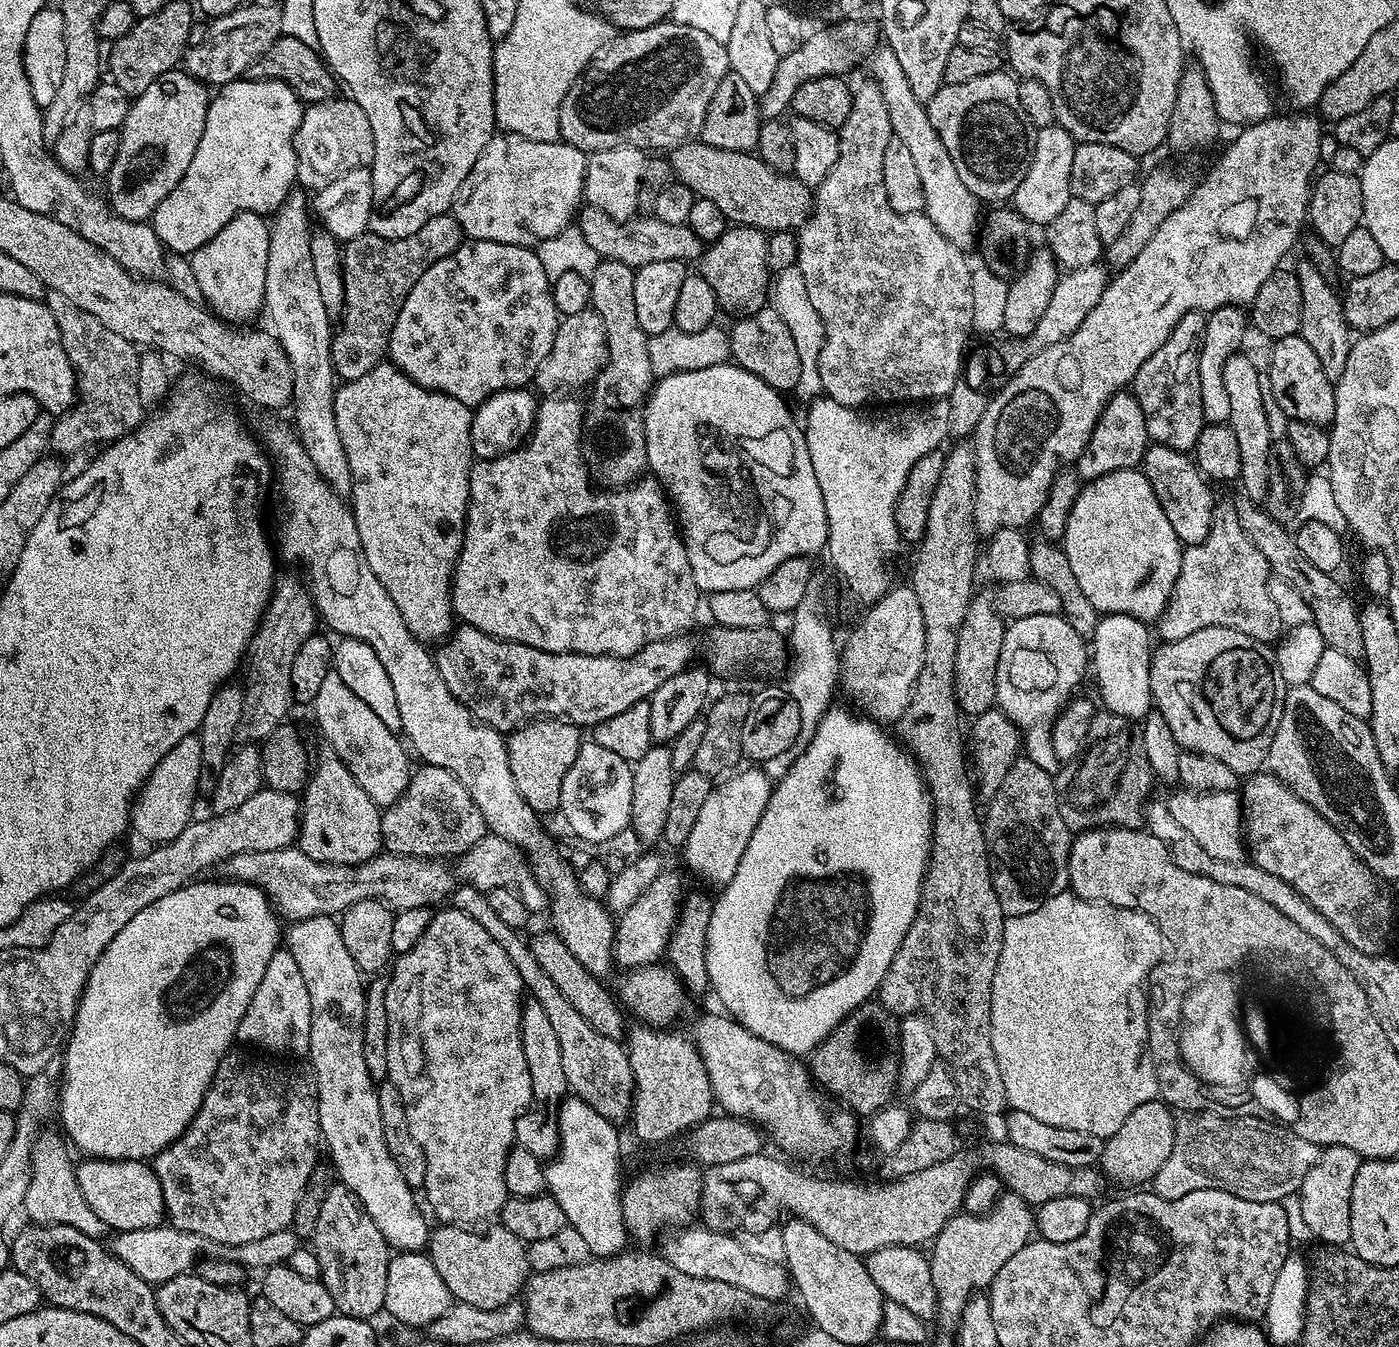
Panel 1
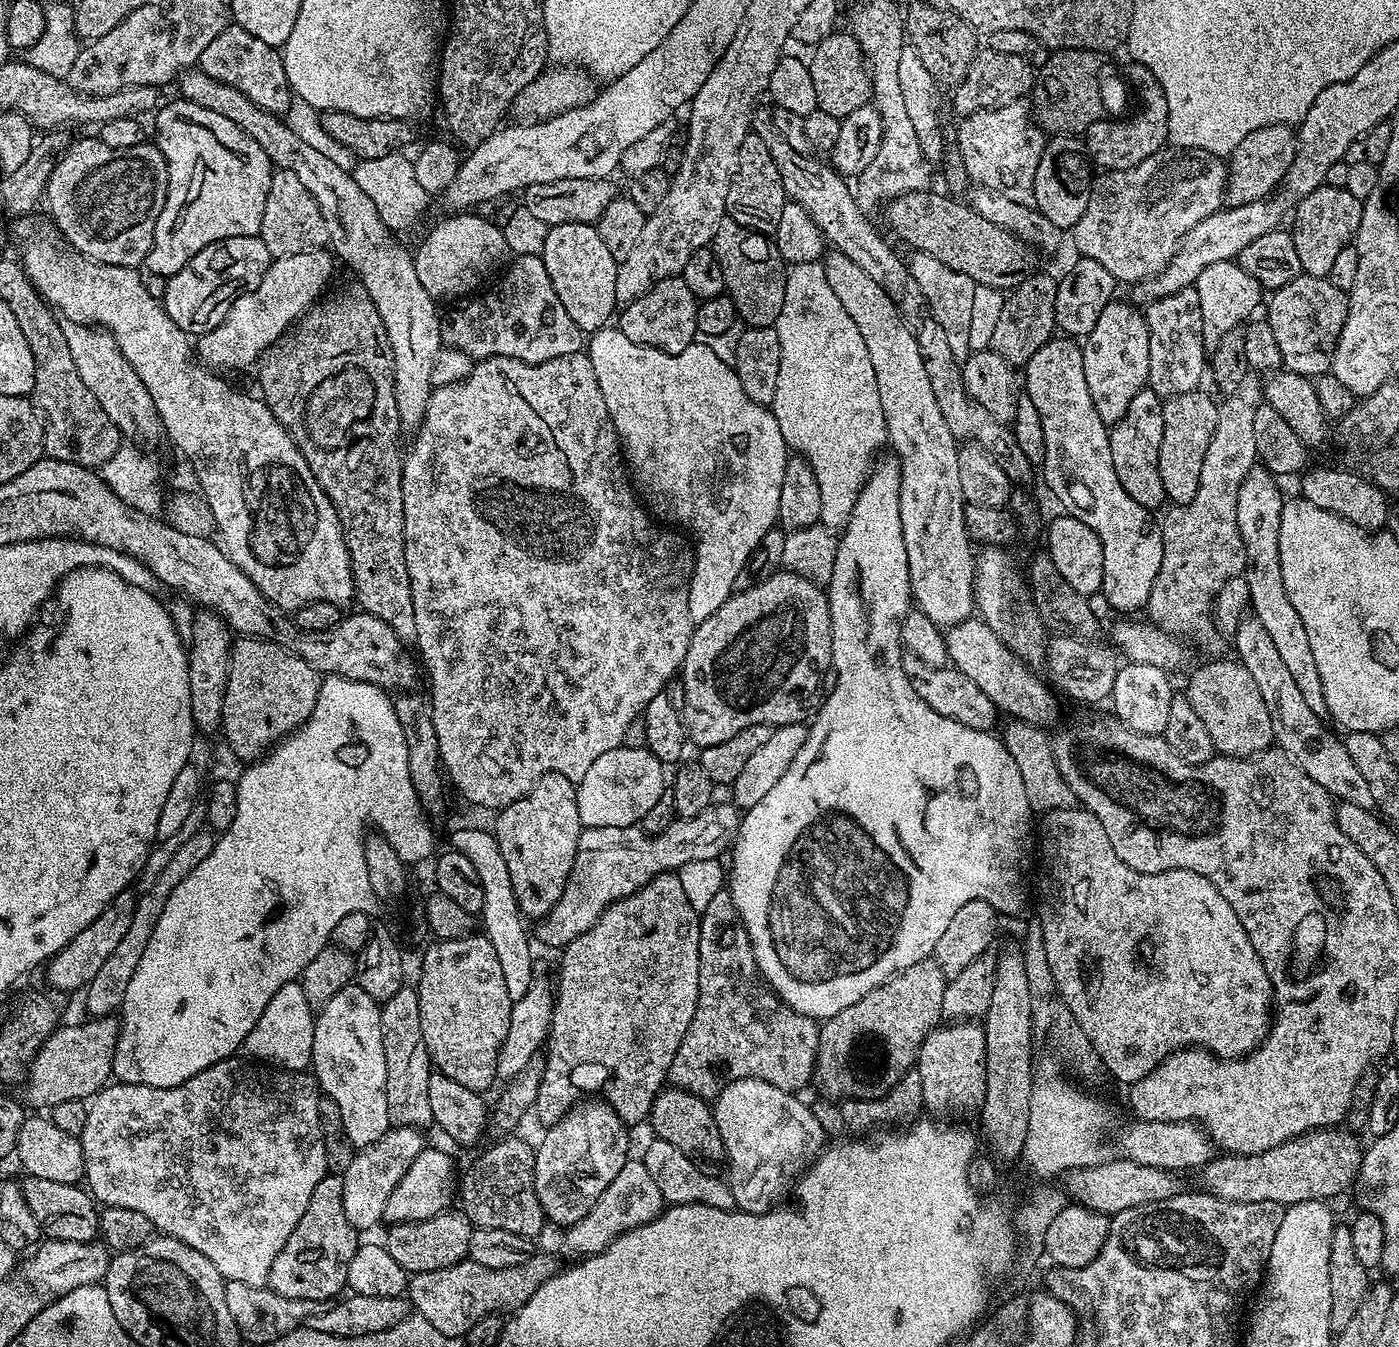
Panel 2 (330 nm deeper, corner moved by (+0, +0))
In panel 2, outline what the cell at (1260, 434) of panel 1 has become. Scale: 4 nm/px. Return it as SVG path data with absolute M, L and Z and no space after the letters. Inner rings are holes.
M1257 466L1246 474L1242 486L1238 490L1238 530L1246 550L1246 567L1242 573L1250 586L1250 608L1254 618L1266 626L1282 662L1290 669L1298 690L1310 705L1310 710L1321 718L1328 716L1326 698L1322 694L1322 674L1318 674L1318 666L1314 662L1314 650L1310 650L1310 638L1306 634L1306 626L1302 626L1302 618L1298 610L1286 594L1286 586L1282 583L1282 562L1278 554L1278 526L1282 526L1282 510L1286 499L1280 493L1277 477L1264 466Z

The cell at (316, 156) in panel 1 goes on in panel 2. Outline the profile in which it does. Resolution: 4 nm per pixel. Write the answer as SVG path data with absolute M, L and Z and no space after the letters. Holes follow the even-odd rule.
M276 168L273 171L270 194L266 194L266 210L262 210L259 237L262 242L266 242L266 250L270 250L273 258L311 252L328 244L326 222L322 222L322 210L318 202L314 202L310 190L302 186L298 174L285 168Z

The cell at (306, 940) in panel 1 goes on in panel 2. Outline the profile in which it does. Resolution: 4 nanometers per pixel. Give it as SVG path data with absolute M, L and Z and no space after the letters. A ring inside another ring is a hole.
M353 982L347 984L342 990L338 990L338 994L334 994L334 998L330 998L330 1002L319 1005L318 1011L315 1013L315 1018L316 1025L314 1026L314 1050L312 1051L311 1071L316 1077L316 1083L321 1093L330 1098L334 1098L334 1102L338 1102L338 1110L342 1114L342 1126L350 1138L353 1149L359 1150L361 1148L368 1148L374 1142L378 1142L378 1138L382 1138L386 1135L390 1127L388 1111L386 1110L386 1050L382 1046L380 1004L374 998L370 998L370 994L366 994L366 990L362 990L359 984Z

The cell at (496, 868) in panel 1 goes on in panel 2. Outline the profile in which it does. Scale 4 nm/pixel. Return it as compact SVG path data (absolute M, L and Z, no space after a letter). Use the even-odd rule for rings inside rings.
M714 802L709 808L702 810L702 814L689 820L677 818L673 824L666 826L655 835L645 832L640 826L584 828L578 838L574 866L570 870L570 878L562 890L562 898L548 911L548 915L543 917L542 922L537 923L540 925L537 926L536 932L534 928L535 939L537 941L540 939L544 944L557 944L557 946L574 942L574 938L578 938L578 934L586 934L586 930L590 930L590 926L594 926L594 922L598 922L598 918L613 902L620 900L623 896L634 894L655 878L658 873L679 870L682 866L686 866L686 862L720 860L723 852L725 855L736 839L736 834L740 830L740 817L741 813L736 804Z

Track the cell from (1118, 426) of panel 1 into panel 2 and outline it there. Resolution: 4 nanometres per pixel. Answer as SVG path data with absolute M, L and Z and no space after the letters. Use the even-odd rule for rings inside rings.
M1113 299L1105 306L1094 330L1082 340L1082 370L1086 374L1086 386L1090 386L1090 398L1094 398L1098 418L1109 426L1117 424L1122 414L1126 414L1134 394L1147 385L1150 370L1150 334L1145 313L1141 309L1139 312L1135 303L1120 299Z

